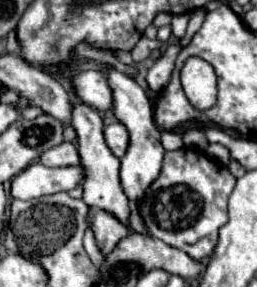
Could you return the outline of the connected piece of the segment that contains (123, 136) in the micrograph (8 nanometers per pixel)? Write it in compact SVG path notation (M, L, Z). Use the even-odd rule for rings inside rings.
M111 123L105 127L105 141L115 157L123 157L129 145L129 133L123 123Z

